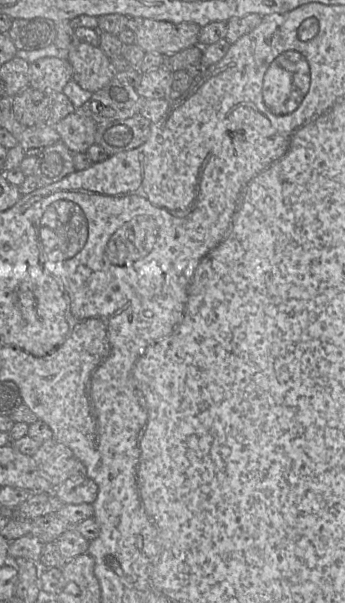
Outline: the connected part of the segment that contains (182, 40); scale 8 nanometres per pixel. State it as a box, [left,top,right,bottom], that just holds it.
[136,19,202,56]

